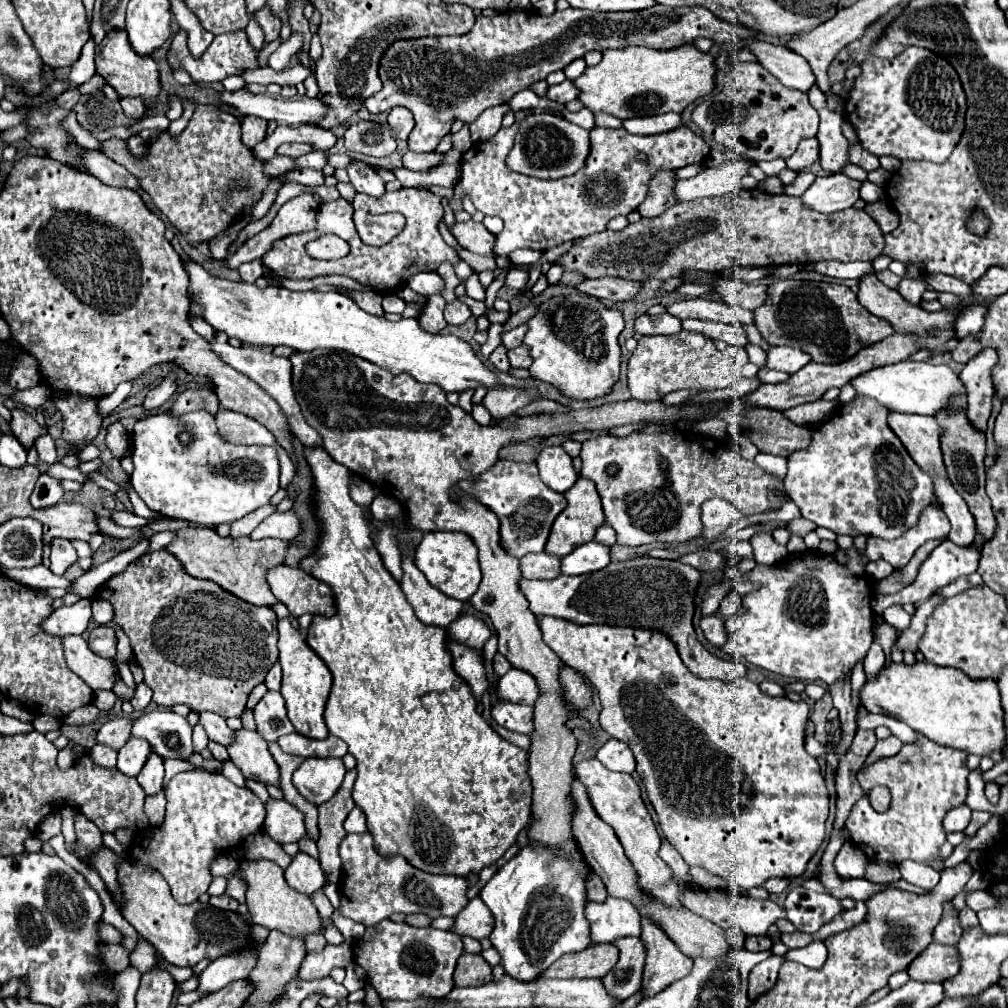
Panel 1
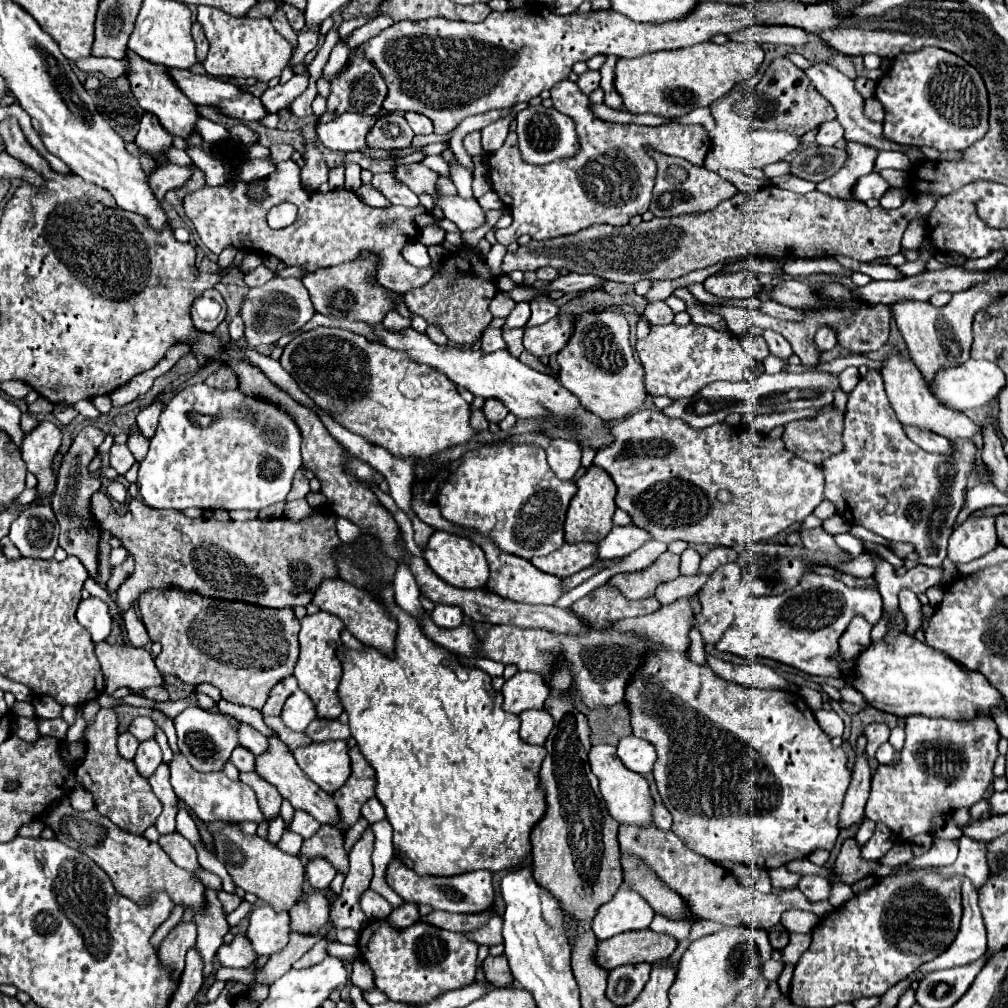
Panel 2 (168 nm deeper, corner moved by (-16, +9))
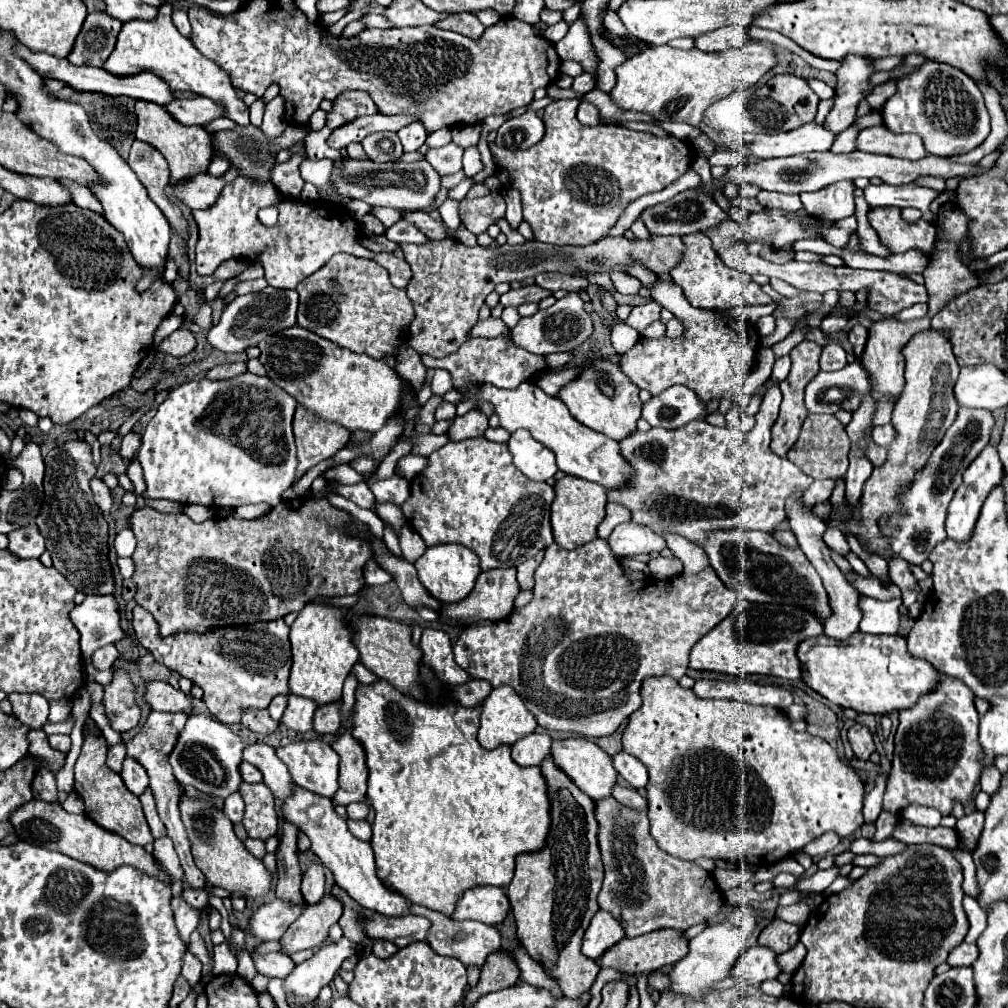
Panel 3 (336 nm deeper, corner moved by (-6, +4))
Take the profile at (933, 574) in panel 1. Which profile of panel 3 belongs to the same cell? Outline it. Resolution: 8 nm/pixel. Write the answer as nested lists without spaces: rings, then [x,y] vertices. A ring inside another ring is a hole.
[[[986,445],[986,449],[974,459],[974,463],[970,465],[970,469],[966,469],[964,481],[958,487],[958,493],[954,495],[954,499],[950,503],[948,519],[946,519],[948,539],[952,539],[956,543],[964,543],[964,541],[968,541],[972,537],[974,527],[976,527],[976,521],[978,521],[978,513],[980,513],[980,507],[982,507],[982,501],[986,499],[986,495],[990,493],[990,489],[994,485],[998,485],[1000,481],[1002,481],[1002,463],[998,459],[996,447]]]

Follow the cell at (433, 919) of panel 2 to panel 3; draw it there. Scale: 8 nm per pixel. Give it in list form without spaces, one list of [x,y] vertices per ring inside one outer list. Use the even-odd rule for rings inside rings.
[[[374,915],[366,923],[366,931],[368,931],[370,939],[388,937],[388,941],[394,941],[398,947],[406,947],[414,941],[426,939],[430,925],[432,925],[430,919],[416,917],[416,915],[404,915],[404,917]]]

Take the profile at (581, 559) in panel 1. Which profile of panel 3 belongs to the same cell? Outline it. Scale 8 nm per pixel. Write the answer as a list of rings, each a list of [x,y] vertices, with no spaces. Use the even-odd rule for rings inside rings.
[[[634,523],[618,525],[608,537],[608,545],[614,557],[632,557],[640,553],[666,549],[666,541],[658,537],[650,527],[634,525]]]

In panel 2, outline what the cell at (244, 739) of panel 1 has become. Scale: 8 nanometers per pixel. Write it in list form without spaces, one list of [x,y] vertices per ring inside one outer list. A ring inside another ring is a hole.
[[[272,736],[268,738],[268,752],[264,752],[262,756],[256,758],[256,772],[268,780],[272,786],[278,788],[278,792],[282,794],[284,800],[288,800],[292,804],[294,810],[304,810],[308,812],[314,820],[318,820],[320,824],[332,824],[336,830],[340,830],[342,834],[346,834],[346,826],[342,824],[340,820],[340,814],[338,814],[338,808],[336,808],[336,802],[332,798],[332,794],[324,792],[320,786],[316,786],[312,780],[308,780],[308,776],[300,770],[300,766],[296,764],[292,752],[288,750],[288,746],[278,738],[278,736]]]

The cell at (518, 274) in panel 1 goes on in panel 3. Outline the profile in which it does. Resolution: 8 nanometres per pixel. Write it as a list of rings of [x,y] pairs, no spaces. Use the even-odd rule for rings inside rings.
[[[544,273],[536,277],[536,285],[550,289],[550,291],[558,291],[558,289],[566,289],[566,291],[578,291],[578,289],[586,289],[588,281],[586,279],[574,279],[570,275],[558,275],[558,273]]]

